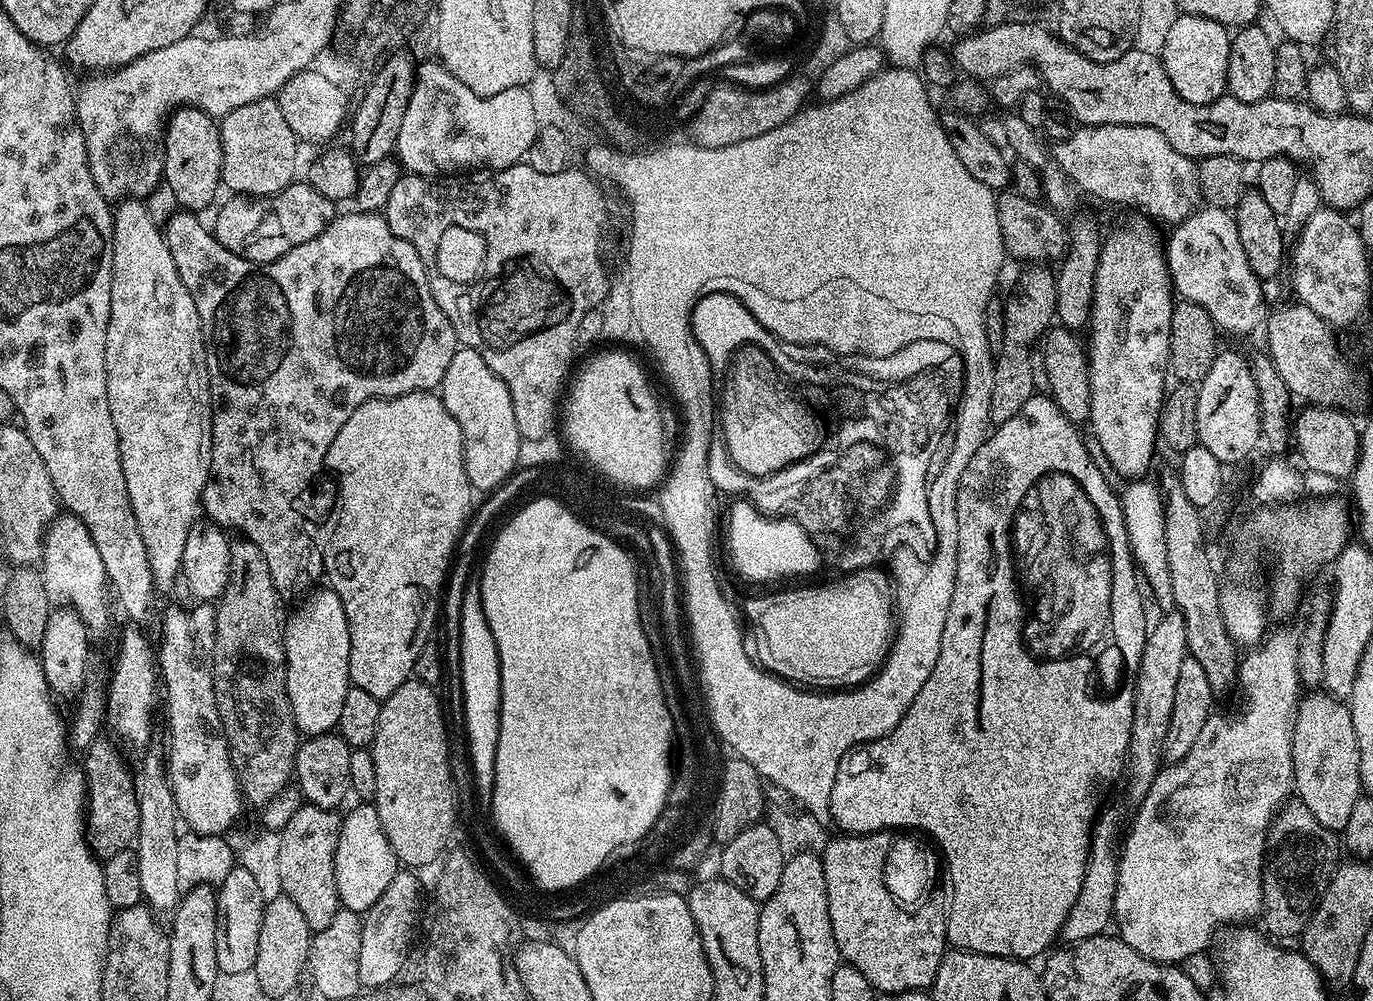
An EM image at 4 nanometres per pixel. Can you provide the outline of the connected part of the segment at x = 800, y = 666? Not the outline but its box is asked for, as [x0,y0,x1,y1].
[742,567,894,690]

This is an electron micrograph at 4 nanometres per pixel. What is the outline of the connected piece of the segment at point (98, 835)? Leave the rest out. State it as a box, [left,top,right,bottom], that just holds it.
[82,738,140,862]

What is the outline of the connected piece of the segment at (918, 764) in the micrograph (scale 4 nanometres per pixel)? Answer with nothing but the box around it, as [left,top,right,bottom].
[828,394,1150,962]

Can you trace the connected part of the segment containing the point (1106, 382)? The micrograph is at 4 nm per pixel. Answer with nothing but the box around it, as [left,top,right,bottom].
[1088,218,1174,478]

